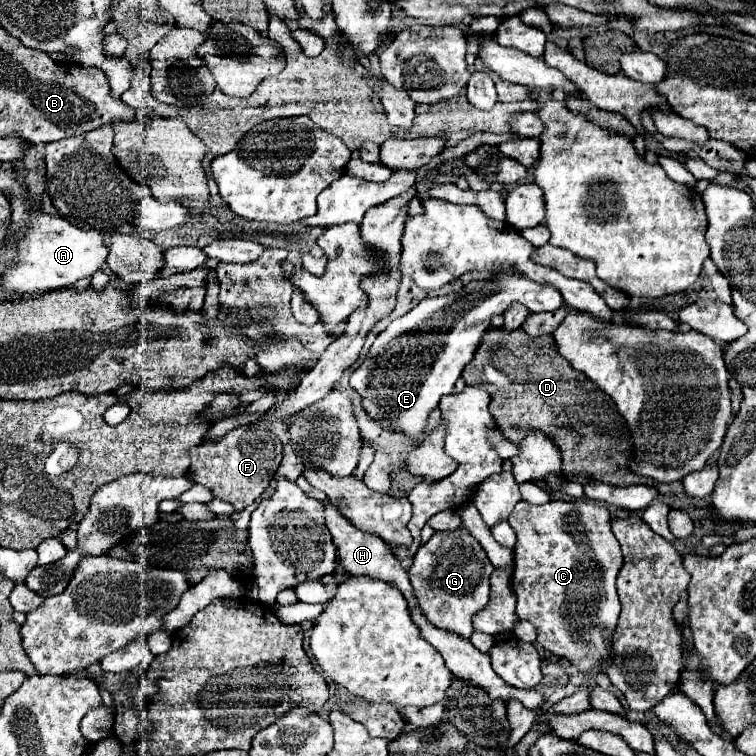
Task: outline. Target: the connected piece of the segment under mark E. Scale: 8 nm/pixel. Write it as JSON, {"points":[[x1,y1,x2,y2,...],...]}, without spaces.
{"points":[[509,270,485,282,471,282,459,292,427,298,409,314,393,320,377,334,363,364,349,378,349,386,361,394,367,416,375,418,383,428,401,432,411,442,421,442,429,414,437,408,443,394,453,392,463,368,473,360,483,332,491,328,491,316,503,314,511,302,527,306,529,312,557,310,563,306,557,288,535,284]]}

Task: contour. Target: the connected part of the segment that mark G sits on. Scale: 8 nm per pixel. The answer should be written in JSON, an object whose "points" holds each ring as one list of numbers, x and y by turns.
{"points":[[463,528,455,532,435,532,425,542,411,564,409,578,425,616,439,628,457,632,463,638,471,638,471,618,489,602,489,576,493,564,479,542]]}

